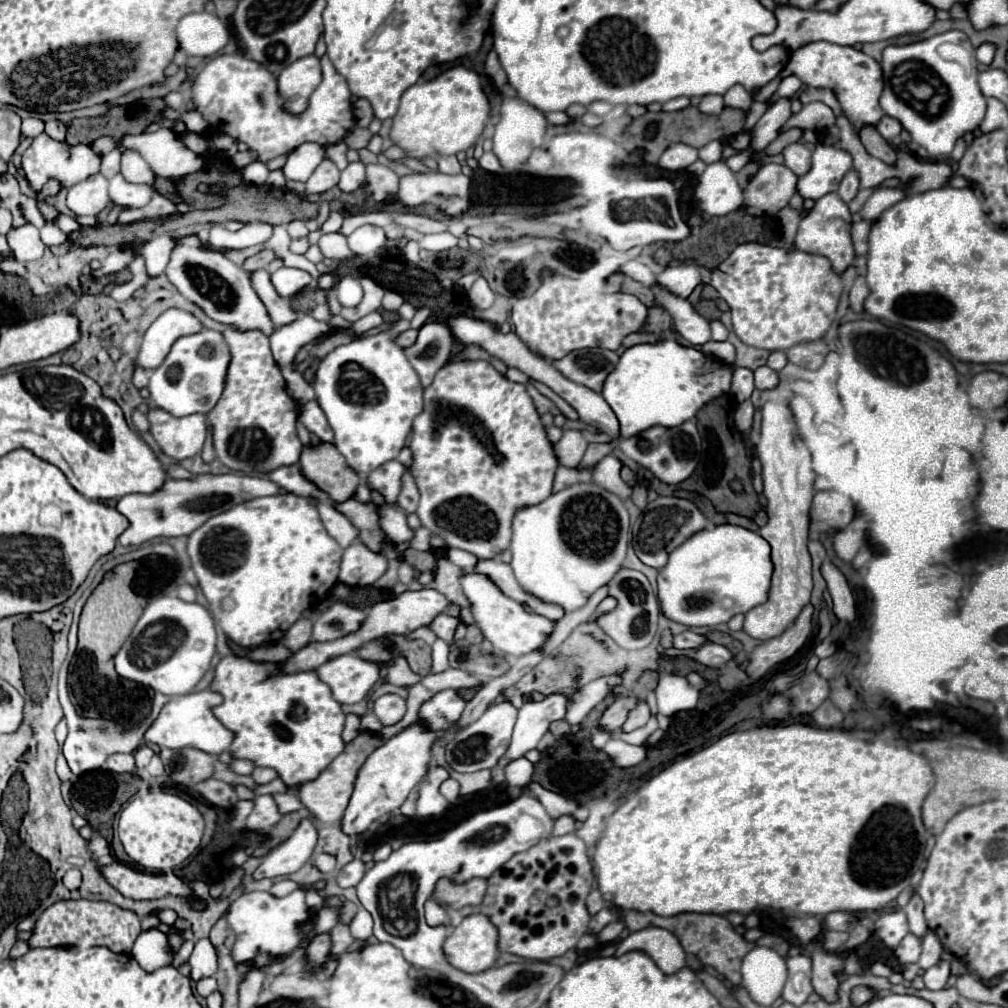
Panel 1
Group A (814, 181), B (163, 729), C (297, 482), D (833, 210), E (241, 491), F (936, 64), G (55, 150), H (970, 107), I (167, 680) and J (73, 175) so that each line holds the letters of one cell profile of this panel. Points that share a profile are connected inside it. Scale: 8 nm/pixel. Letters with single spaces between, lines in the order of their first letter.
A
B
C
D
E
F H
G J
I

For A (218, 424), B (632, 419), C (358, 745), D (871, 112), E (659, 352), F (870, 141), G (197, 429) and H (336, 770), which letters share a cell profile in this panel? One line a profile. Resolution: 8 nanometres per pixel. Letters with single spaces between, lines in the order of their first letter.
A
B E
C H
D
F
G

